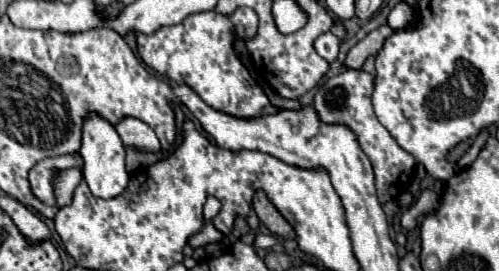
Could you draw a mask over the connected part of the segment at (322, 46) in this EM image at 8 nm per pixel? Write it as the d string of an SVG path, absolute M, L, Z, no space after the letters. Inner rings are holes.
M325 32L315 40L315 48L331 64L337 60L337 54L339 54L339 38L331 32Z

